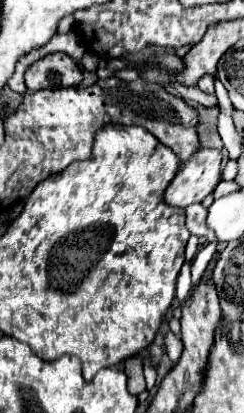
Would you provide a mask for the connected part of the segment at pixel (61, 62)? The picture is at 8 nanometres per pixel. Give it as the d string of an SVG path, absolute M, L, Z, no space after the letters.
M53 52L33 62L25 72L27 90L69 88L81 82L79 64L65 52Z

